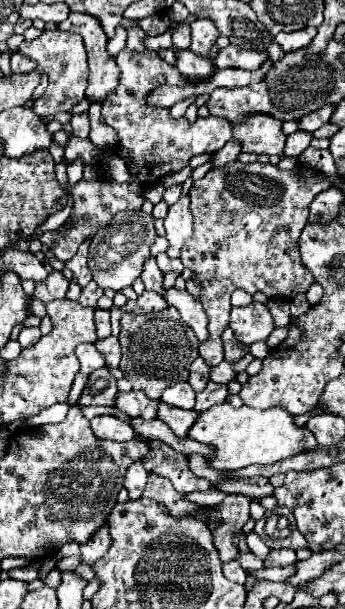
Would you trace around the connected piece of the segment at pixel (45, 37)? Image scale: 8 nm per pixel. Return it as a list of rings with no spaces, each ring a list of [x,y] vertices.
[[[43,31],[35,41],[31,43],[23,41],[19,45],[19,53],[33,59],[49,75],[49,85],[45,93],[33,103],[33,111],[37,115],[69,111],[73,105],[77,105],[85,97],[89,69],[87,69],[87,53],[85,53],[81,35],[65,33],[65,31]]]

